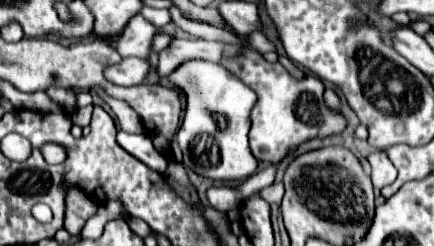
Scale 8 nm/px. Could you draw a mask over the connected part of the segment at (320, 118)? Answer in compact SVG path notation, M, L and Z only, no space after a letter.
M243 49L235 57L223 57L219 63L257 93L257 103L251 109L253 125L249 143L259 161L263 159L263 163L277 163L287 157L289 151L307 141L333 137L345 131L347 119L339 111L331 111L325 105L325 87L319 77L307 73L303 79L295 79L281 63L269 63L261 53L251 49Z

